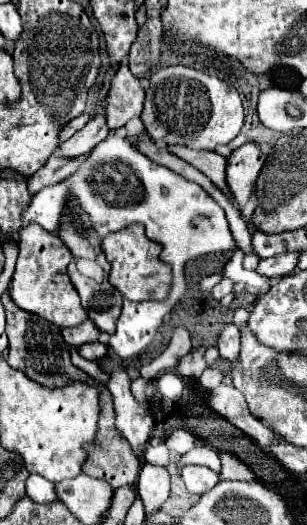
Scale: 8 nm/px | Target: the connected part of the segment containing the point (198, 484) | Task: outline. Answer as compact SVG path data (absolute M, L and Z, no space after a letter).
M186 465L182 469L182 479L186 483L186 489L194 495L204 495L220 481L218 473L214 473L208 467L198 467L198 465Z

